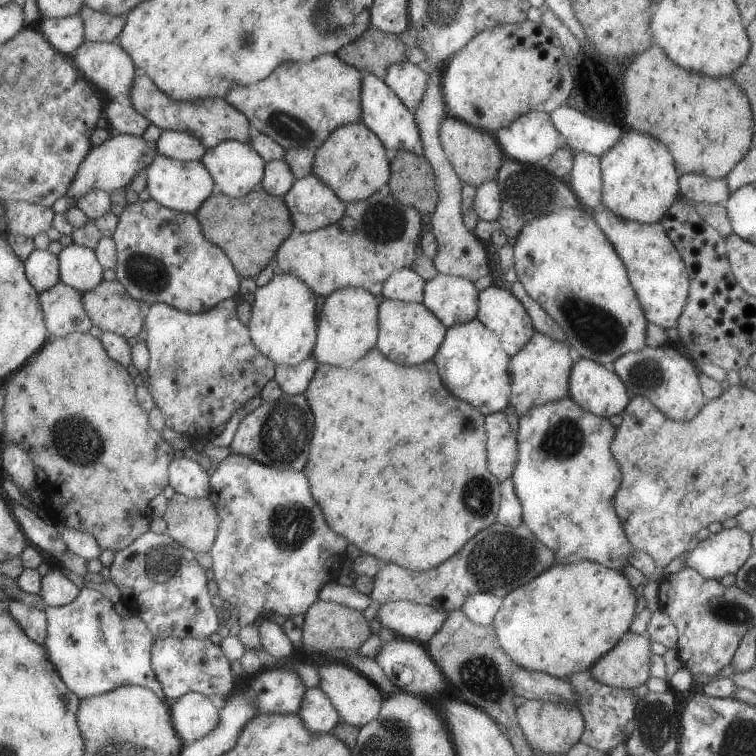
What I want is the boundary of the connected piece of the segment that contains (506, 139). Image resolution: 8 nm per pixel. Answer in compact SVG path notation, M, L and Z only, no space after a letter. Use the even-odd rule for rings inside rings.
M530 111L497 130L494 137L504 152L510 157L528 163L541 165L560 148L560 133L554 126L549 113Z

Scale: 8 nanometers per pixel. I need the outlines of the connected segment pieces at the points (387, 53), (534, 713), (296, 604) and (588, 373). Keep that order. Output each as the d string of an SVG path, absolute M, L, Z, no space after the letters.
M370 26L357 41L343 46L337 55L359 71L383 79L391 64L408 61L407 49L397 34Z
M528 700L517 708L517 717L529 745L547 755L566 755L581 740L586 728L583 714L576 704L546 703L545 705L544 702Z
M234 453L215 464L213 469L209 475L211 489L207 497L216 506L220 520L220 529L210 552L219 596L231 607L238 608L241 628L266 617L269 612L276 612L287 619L304 615L319 599L322 587L342 574L348 540L328 528L324 512L312 498L308 478L302 472L278 470Z
M582 358L574 363L569 379L569 396L577 405L592 414L610 418L614 414L623 412L631 401L626 385L615 371L611 372L593 360Z

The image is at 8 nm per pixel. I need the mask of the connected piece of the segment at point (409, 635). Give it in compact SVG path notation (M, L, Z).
M412 601L382 602L377 612L382 627L390 628L397 637L422 644L426 644L440 630L447 616L448 613Z

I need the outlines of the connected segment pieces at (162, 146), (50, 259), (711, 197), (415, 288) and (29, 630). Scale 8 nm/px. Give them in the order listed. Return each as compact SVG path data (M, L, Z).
M163 131L156 144L160 154L182 162L200 161L206 152L194 135L184 131Z
M34 249L25 262L25 273L36 292L43 293L61 281L59 258L48 250Z
M684 173L679 176L681 195L695 203L725 203L729 198L726 179L711 179L704 174Z
M402 269L391 274L383 284L386 299L422 303L426 281L413 269Z
M15 599L10 600L8 613L21 626L21 629L34 642L44 645L47 635L47 614L45 610L39 610L36 607L30 607Z

